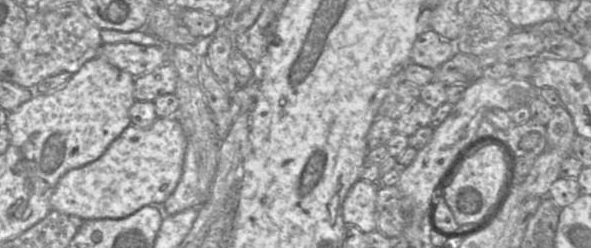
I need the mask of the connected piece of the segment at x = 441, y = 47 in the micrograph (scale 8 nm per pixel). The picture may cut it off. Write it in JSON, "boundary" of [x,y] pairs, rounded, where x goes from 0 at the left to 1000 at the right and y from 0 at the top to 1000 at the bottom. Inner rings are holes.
{"boundary":[[[723,117],[702,161],[695,206],[697,250],[736,282],[772,210],[768,165],[755,161],[731,117]]]}

